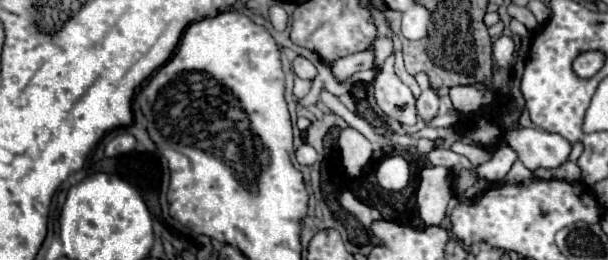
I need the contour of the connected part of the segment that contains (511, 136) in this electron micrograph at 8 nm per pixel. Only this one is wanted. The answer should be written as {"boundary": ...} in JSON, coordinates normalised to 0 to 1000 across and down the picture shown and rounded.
{"boundary":[[[850,492],[834,515],[834,554],[840,554],[854,615],[870,646],[919,646],[933,623],[939,592],[939,546],[923,515],[877,500],[877,492]]]}

